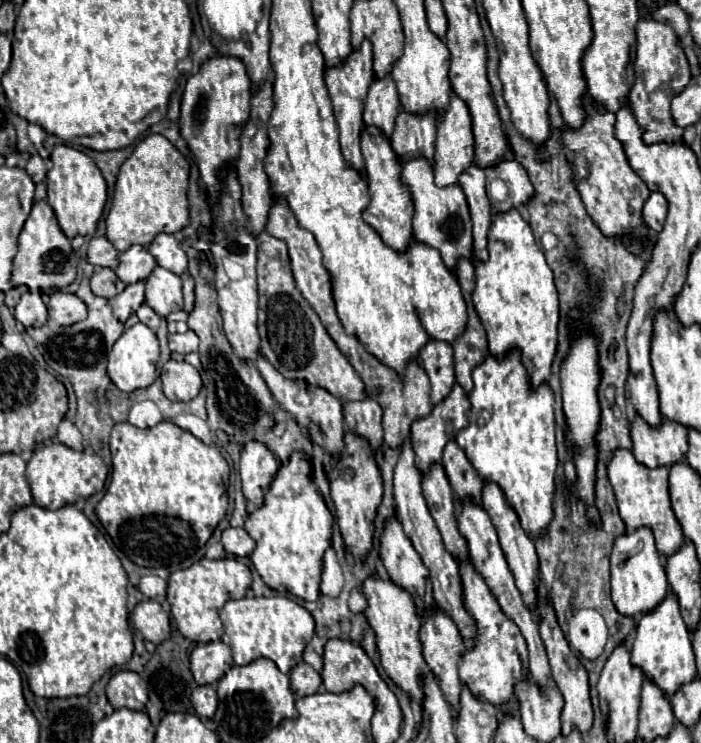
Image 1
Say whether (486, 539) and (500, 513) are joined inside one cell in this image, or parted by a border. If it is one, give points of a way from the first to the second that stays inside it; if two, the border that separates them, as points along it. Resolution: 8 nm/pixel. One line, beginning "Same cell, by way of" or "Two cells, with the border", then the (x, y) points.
Two cells, with the border (481, 503), (492, 519), (502, 552), (506, 557), (506, 562), (508, 562), (508, 566), (514, 575), (516, 586), (528, 607)

